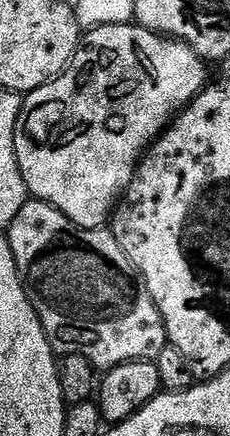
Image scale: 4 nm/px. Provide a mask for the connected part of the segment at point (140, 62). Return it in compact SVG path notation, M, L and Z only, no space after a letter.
M136 23L104 25L98 29L88 30L84 34L81 44L77 47L77 53L66 67L64 73L57 76L54 81L48 81L43 87L39 87L35 92L28 94L21 102L21 114L17 120L16 131L17 162L30 194L36 200L45 201L49 205L54 205L59 211L63 211L63 215L70 217L79 227L84 229L102 228L110 220L119 198L132 183L135 171L138 165L141 164L142 156L147 147L152 145L169 128L173 118L185 106L190 105L202 89L206 88L205 68L207 68L207 65L203 58L190 45L186 45L184 41L179 41L160 33L152 33L150 29L144 29L142 25Z

